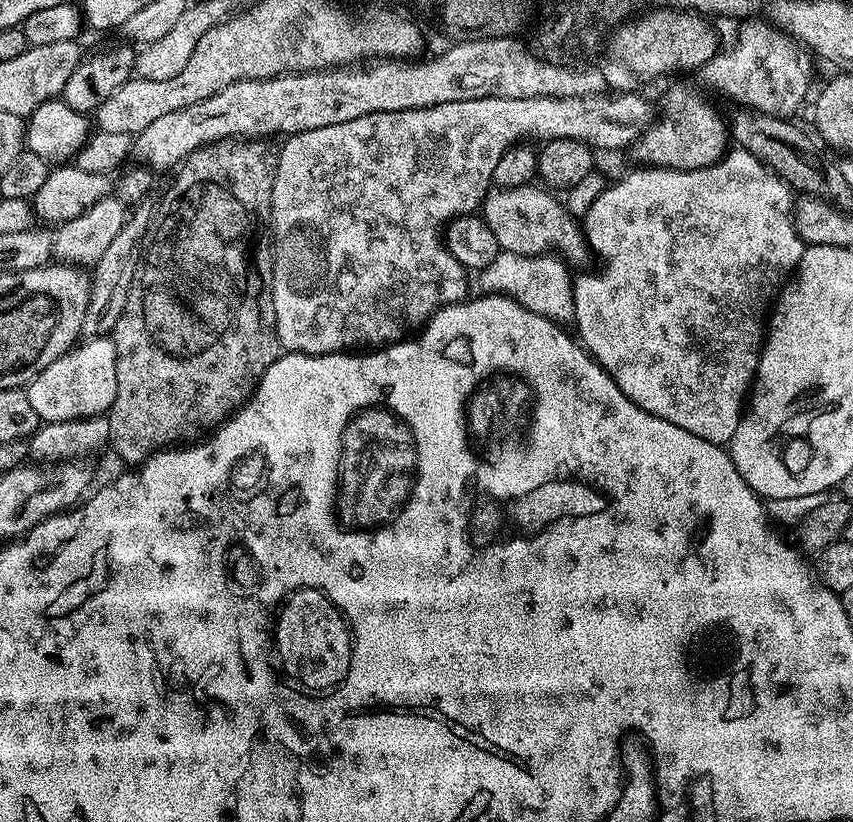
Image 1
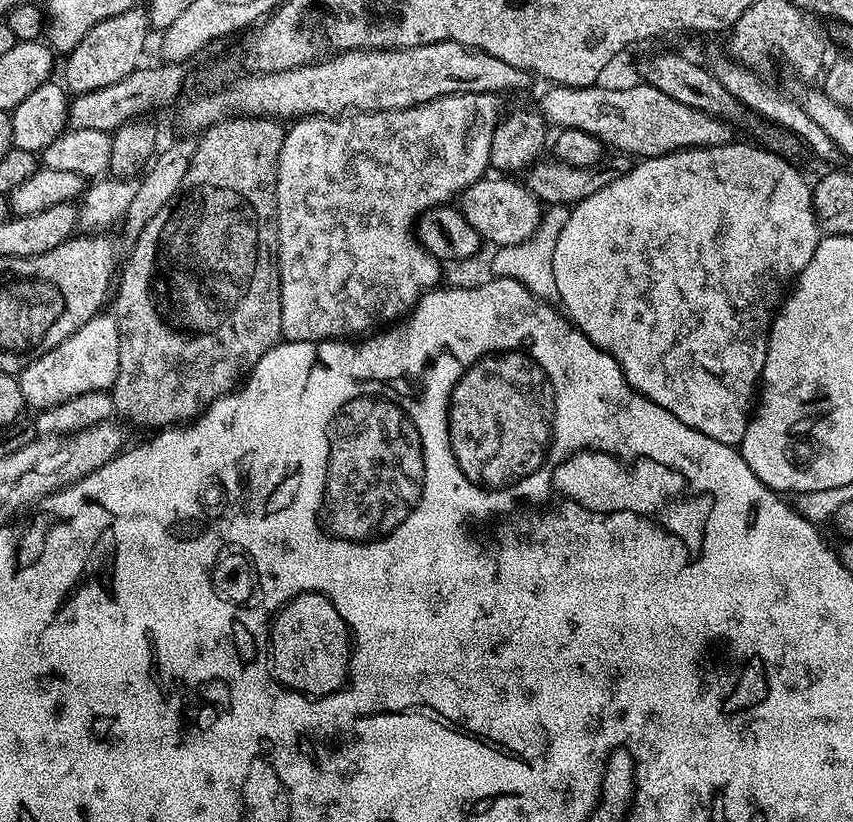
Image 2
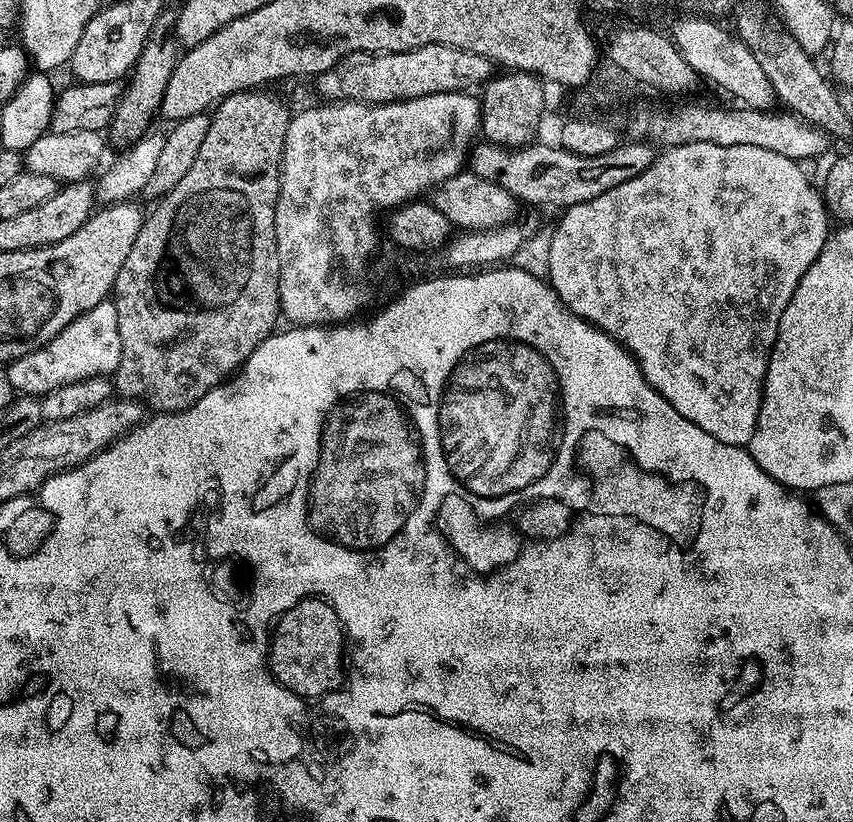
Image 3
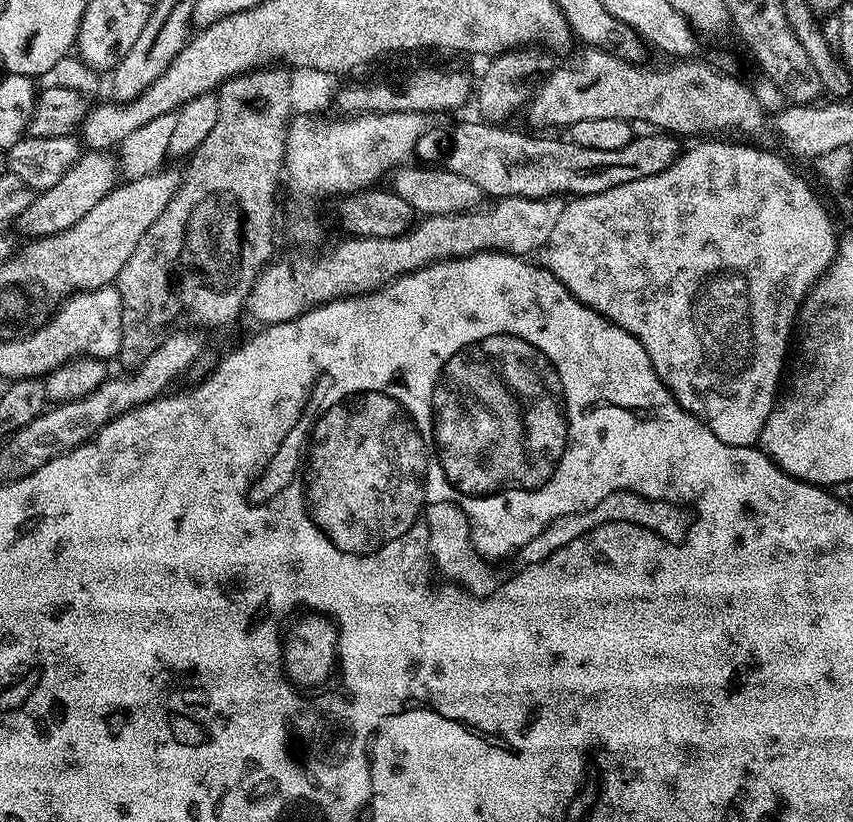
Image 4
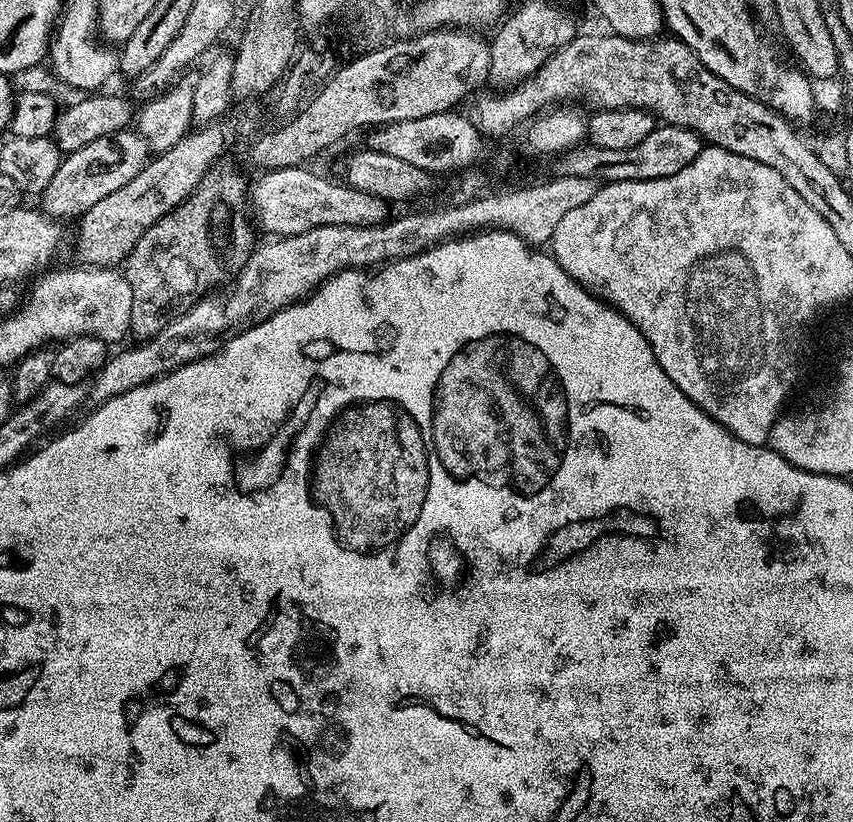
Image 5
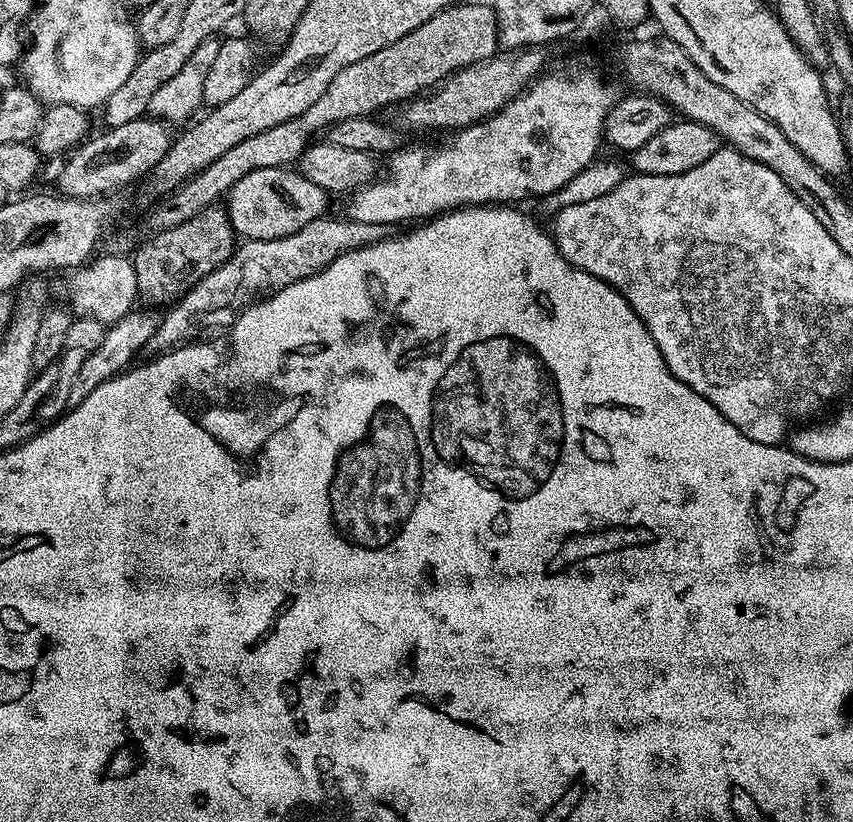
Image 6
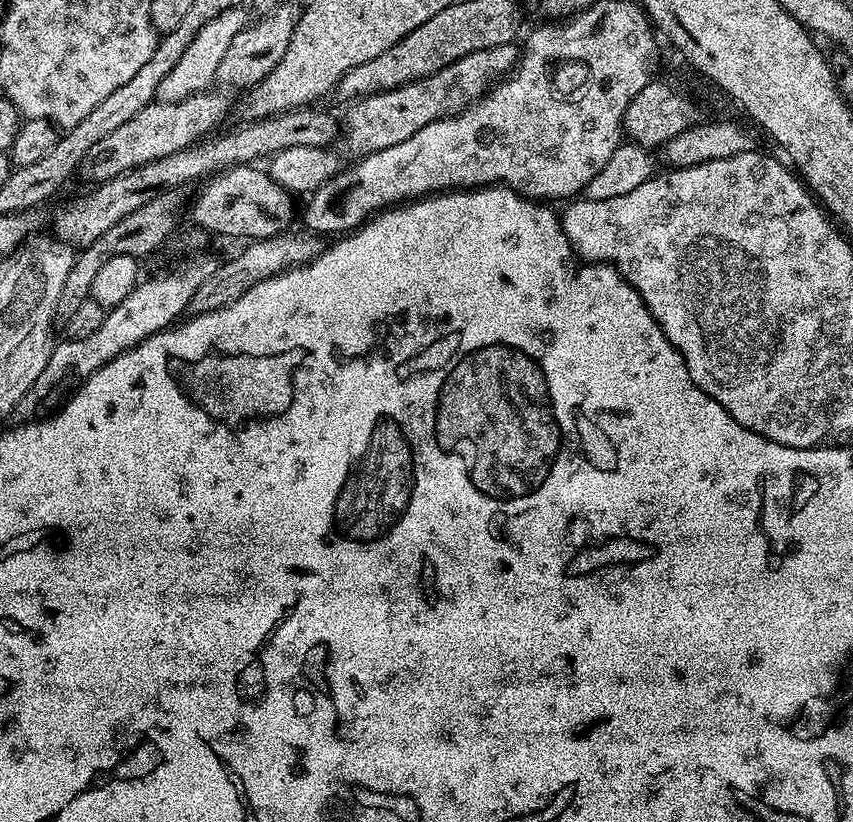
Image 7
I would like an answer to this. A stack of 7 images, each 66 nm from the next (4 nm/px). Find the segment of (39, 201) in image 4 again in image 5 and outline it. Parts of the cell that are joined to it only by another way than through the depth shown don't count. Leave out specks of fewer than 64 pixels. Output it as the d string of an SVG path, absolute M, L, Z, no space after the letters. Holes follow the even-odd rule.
M135 130L117 132L115 136L103 136L90 142L90 146L82 146L82 150L69 152L61 159L53 180L42 193L43 211L61 222L67 222L71 216L73 218L84 216L86 210L102 202L106 194L122 190L122 186L126 186L126 182L130 182L134 174L144 169L149 159L148 143Z

